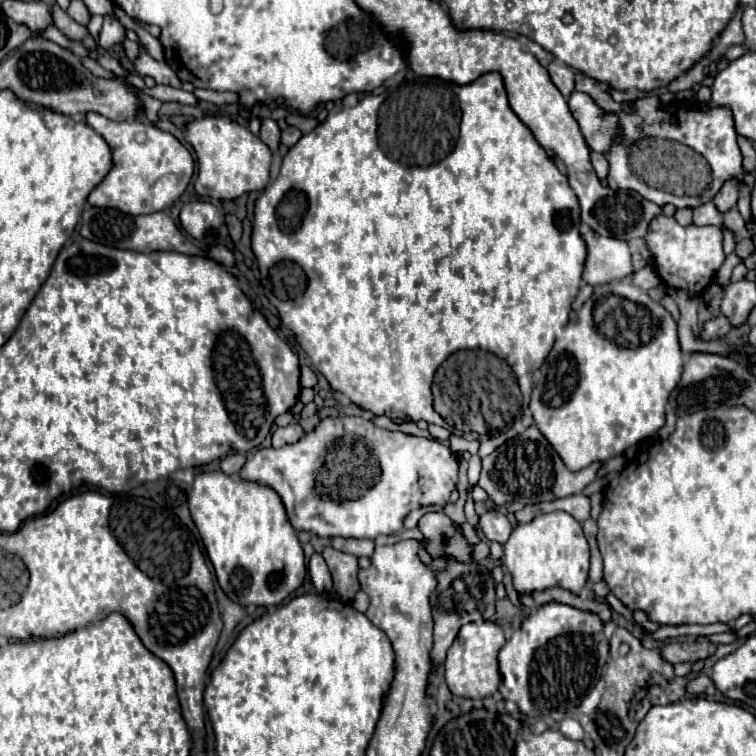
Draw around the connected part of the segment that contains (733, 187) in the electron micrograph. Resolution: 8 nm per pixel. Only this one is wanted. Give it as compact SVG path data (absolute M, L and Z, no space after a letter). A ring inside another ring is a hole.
M731 181L731 183L725 183L725 185L721 187L721 191L719 191L719 195L715 195L713 203L715 203L715 207L717 207L721 213L727 213L729 209L733 209L733 207L737 205L737 197L739 197L739 193L737 193L737 183Z

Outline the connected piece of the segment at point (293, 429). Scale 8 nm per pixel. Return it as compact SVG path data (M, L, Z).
M291 423L287 427L279 427L275 433L273 433L273 447L279 449L283 445L289 445L289 443L297 443L299 439L303 437L303 429L299 423Z

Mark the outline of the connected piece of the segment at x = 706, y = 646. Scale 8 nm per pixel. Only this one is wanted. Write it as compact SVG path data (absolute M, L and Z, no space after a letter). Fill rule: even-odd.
M683 637L661 649L661 655L669 663L695 663L697 659L707 659L715 653L715 645L705 641L703 637Z

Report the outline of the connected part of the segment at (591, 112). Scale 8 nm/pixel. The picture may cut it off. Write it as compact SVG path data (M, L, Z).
M573 91L569 99L569 107L591 151L605 155L609 153L611 145L617 145L623 141L617 113L601 109L593 101L593 97L589 97L587 93Z

